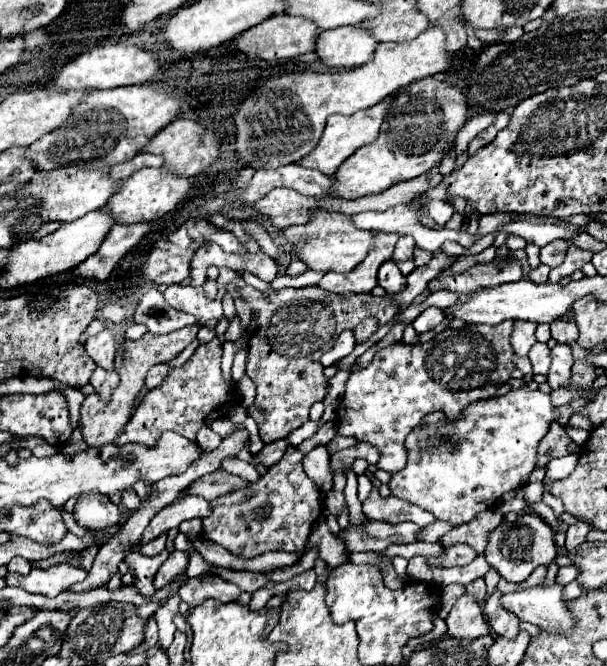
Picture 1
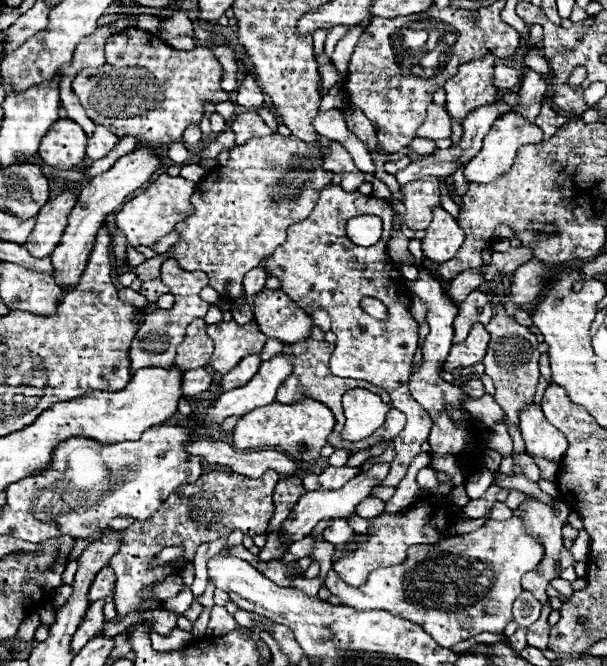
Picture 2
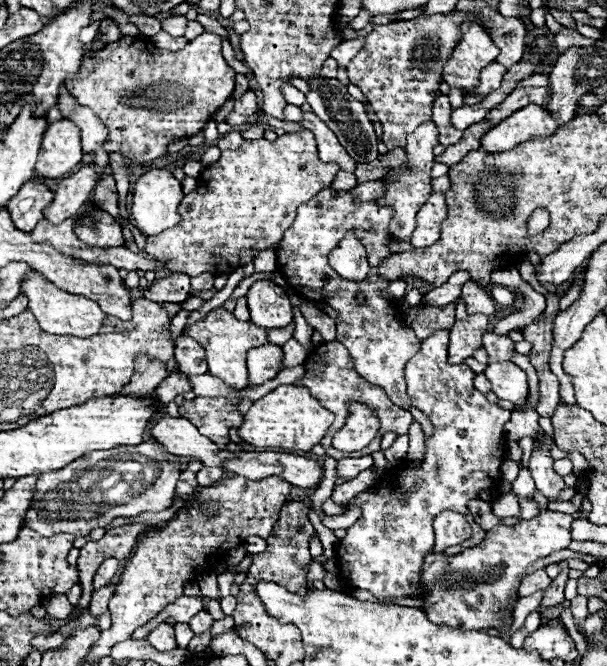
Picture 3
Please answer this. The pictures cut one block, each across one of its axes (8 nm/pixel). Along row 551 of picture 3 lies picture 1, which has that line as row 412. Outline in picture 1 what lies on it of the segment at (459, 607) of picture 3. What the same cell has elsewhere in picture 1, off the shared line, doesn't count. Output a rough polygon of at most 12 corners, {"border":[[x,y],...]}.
{"border":[[518,388],[406,438],[394,496],[454,526],[526,486],[558,406]]}

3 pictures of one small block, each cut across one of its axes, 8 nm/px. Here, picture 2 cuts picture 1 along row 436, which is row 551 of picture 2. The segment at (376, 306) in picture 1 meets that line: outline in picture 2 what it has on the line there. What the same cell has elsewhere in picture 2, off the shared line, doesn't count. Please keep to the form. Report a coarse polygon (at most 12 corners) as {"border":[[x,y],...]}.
{"border":[[280,532],[268,534],[260,550],[262,562],[284,556],[288,546],[282,544]]}

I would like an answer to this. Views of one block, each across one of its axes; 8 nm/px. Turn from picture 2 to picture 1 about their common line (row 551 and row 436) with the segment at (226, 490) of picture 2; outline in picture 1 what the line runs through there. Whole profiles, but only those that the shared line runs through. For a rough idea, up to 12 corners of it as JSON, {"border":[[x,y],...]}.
{"border":[[218,338],[150,390],[114,444],[194,442],[228,414]]}

